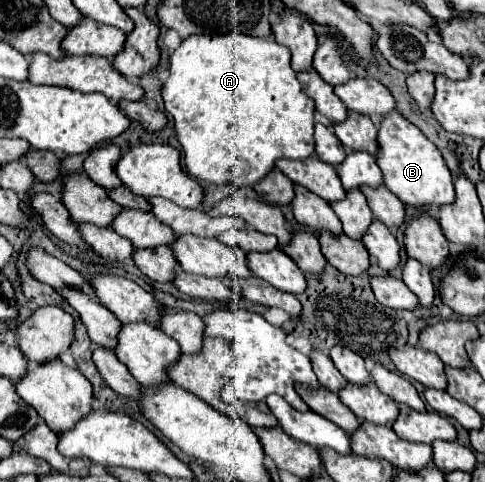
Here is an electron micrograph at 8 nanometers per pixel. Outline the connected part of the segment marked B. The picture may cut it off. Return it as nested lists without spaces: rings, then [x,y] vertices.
[[[397,109],[387,113],[381,119],[377,131],[377,165],[383,171],[383,183],[405,203],[411,207],[429,207],[437,203],[439,207],[445,203],[455,201],[453,177],[447,169],[441,153],[437,147],[411,123],[407,121]]]

